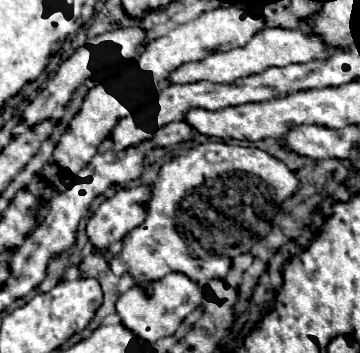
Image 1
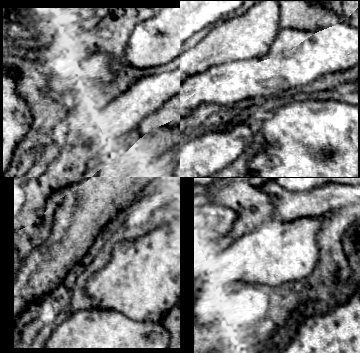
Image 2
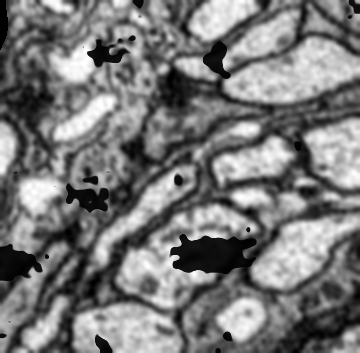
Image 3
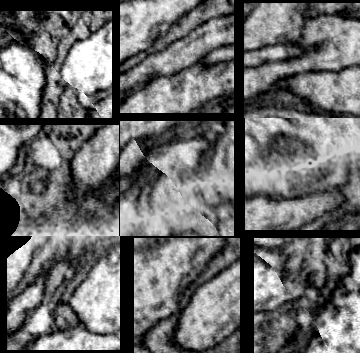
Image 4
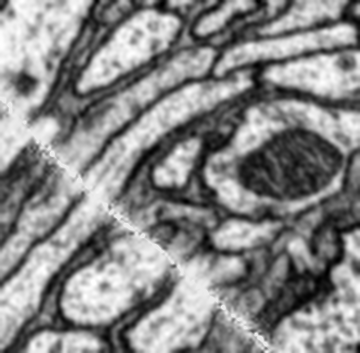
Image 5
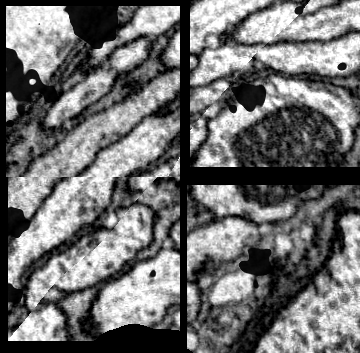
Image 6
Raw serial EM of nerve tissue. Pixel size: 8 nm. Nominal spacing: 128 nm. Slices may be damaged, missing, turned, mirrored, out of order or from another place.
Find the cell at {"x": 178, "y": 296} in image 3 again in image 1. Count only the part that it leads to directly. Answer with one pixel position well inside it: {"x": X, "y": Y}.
{"x": 27, "y": 334}

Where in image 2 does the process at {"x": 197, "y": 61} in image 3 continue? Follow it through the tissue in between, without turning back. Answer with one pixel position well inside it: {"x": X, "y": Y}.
{"x": 242, "y": 39}

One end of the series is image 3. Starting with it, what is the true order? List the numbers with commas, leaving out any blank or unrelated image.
3, 2, 4, 5, 6, 1

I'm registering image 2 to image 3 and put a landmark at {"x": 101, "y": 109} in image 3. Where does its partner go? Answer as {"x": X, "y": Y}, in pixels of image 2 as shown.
{"x": 73, "y": 132}

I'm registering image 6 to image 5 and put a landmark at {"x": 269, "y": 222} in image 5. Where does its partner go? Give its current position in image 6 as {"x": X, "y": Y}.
{"x": 278, "y": 213}

